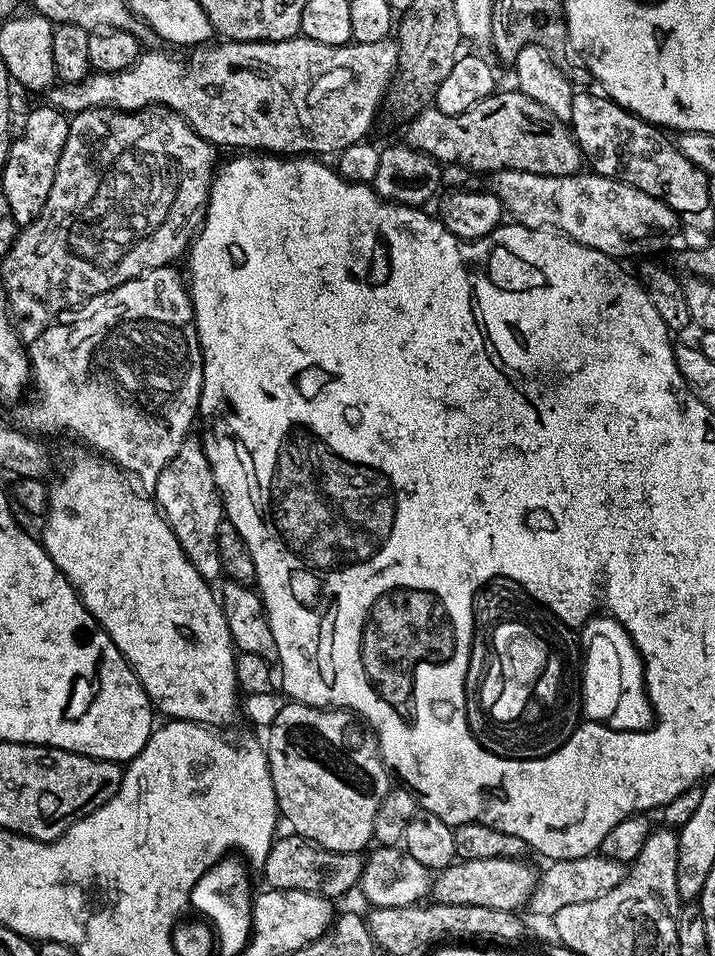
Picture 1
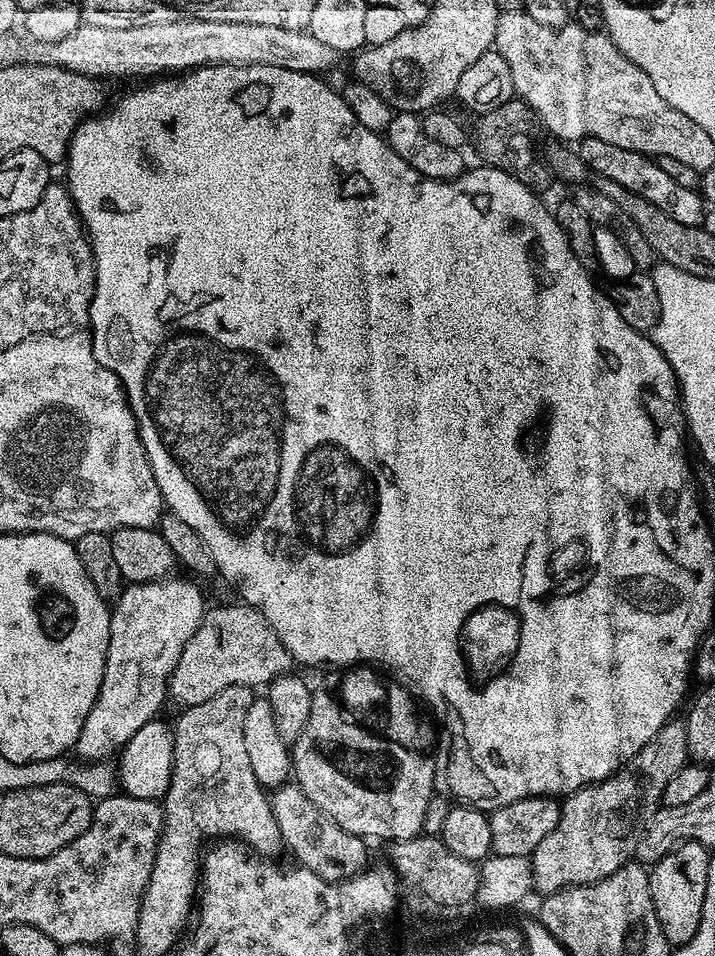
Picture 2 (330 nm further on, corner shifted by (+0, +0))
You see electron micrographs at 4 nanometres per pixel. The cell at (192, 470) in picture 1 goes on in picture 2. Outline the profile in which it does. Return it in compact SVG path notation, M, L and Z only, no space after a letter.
M165 578L159 580L146 581L144 584L129 583L124 591L120 593L120 597L111 605L110 611L110 642L106 650L106 666L102 674L102 686L98 698L94 702L94 706L90 706L90 714L86 714L86 722L82 722L82 730L76 739L74 749L75 755L80 755L79 759L84 762L104 762L119 753L126 742L130 742L130 738L134 738L134 734L138 734L138 730L142 730L142 726L146 726L146 722L157 719L161 715L160 707L163 706L164 700L169 699L168 694L168 679L172 676L174 666L178 662L178 658L182 654L182 650L186 646L186 642L190 642L190 638L194 638L194 634L198 630L198 626L202 622L206 611L206 603L204 604L204 596L200 593L200 588L195 579L187 578L188 580L174 580L175 578Z

